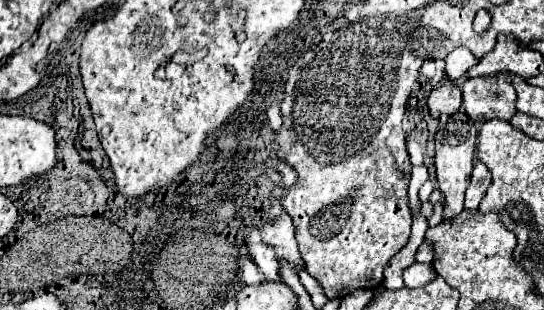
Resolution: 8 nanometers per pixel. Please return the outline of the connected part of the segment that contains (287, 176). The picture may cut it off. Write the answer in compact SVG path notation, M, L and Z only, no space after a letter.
M279 162L277 172L281 174L281 184L283 184L285 188L289 188L289 186L295 182L295 172L293 172L293 168L291 168L291 166L287 166L285 162Z

